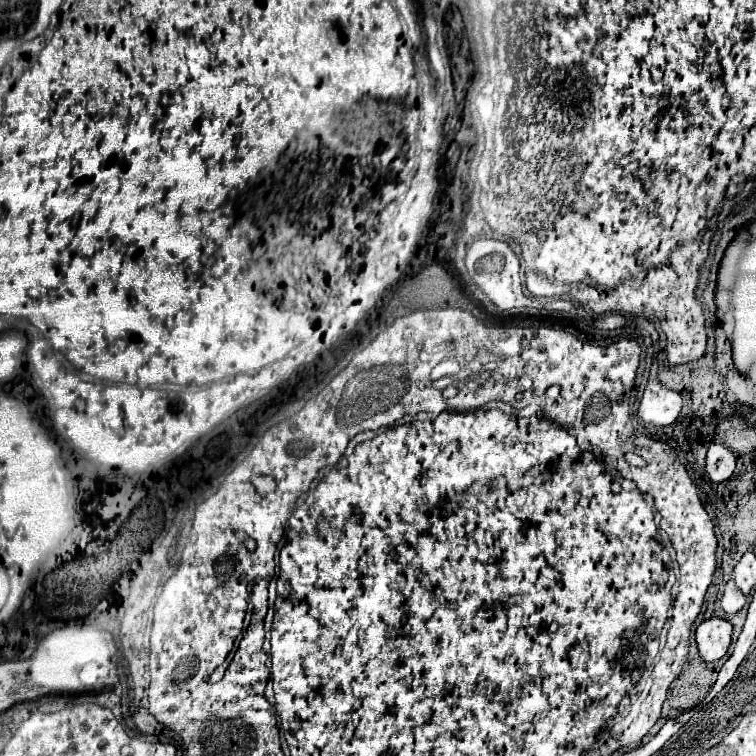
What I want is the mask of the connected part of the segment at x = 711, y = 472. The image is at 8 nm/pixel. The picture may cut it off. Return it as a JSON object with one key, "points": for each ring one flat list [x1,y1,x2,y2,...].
{"points":[[710,445,708,455,706,455,706,473,710,477,710,481,714,483,722,483,726,479,732,477,736,467,734,455,724,447,724,445]]}

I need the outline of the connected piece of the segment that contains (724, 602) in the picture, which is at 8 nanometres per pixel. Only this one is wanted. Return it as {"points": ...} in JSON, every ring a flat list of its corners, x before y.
{"points":[[730,579,730,581,726,583,726,589,724,589,722,599,720,599,722,611,724,611,724,613,736,613,736,611,740,611,740,609,744,607,744,603,746,603,744,593,740,593,740,589,738,589,738,587,734,585,734,581]]}

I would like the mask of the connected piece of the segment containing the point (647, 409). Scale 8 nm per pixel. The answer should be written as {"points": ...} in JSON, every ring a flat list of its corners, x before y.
{"points":[[652,371,646,383,646,389,642,393,640,405,638,405,638,415,646,423,666,427,666,425,676,423,680,415,680,407,682,407,680,393,666,389]]}

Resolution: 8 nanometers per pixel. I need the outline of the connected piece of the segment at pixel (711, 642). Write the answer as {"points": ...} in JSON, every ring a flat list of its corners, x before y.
{"points":[[712,617,696,627,696,643,704,661,718,661,726,655,732,637,732,625,726,619]]}

